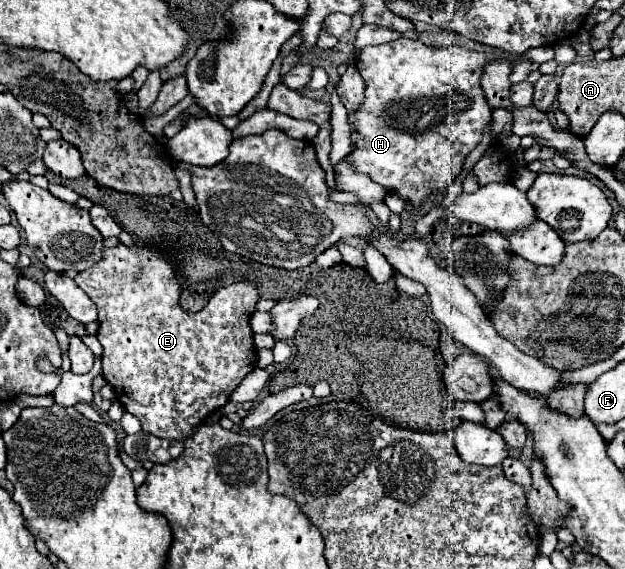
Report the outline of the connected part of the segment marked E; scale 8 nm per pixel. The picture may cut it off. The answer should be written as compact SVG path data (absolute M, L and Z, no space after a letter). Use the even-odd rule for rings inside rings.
M117 245L113 249L105 249L103 253L103 259L99 263L95 263L91 269L87 271L81 271L77 277L75 277L75 283L91 297L91 301L97 305L99 309L99 331L97 331L97 339L101 341L103 345L103 377L109 385L113 385L115 389L115 395L117 395L117 401L125 407L127 413L135 415L139 421L141 421L141 427L143 431L151 433L151 435L157 435L157 437L165 437L165 439L179 439L183 441L185 435L191 435L193 427L203 423L203 419L217 411L217 407L223 407L229 399L229 395L235 391L235 387L245 379L247 373L251 373L255 369L255 359L257 359L257 353L253 349L253 331L251 331L251 325L249 325L249 319L251 319L251 313L253 313L253 307L255 307L255 301L259 299L259 293L257 289L247 283L247 281L237 281L233 285L227 285L220 287L212 293L209 297L209 303L205 305L205 309L197 311L197 313L189 313L185 309L181 309L179 305L179 293L181 293L181 287L175 279L175 271L169 263L169 259L163 257L163 253L151 253L151 251L157 251L157 249L149 249L149 247L125 247L125 245Z

